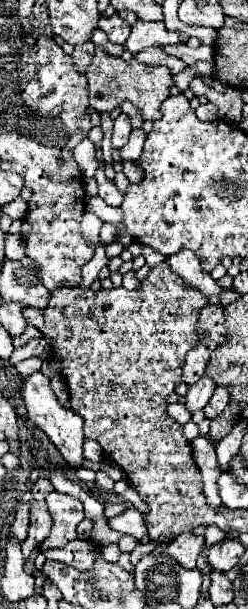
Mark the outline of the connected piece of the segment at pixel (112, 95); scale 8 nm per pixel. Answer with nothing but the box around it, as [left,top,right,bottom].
[87,49,173,121]

